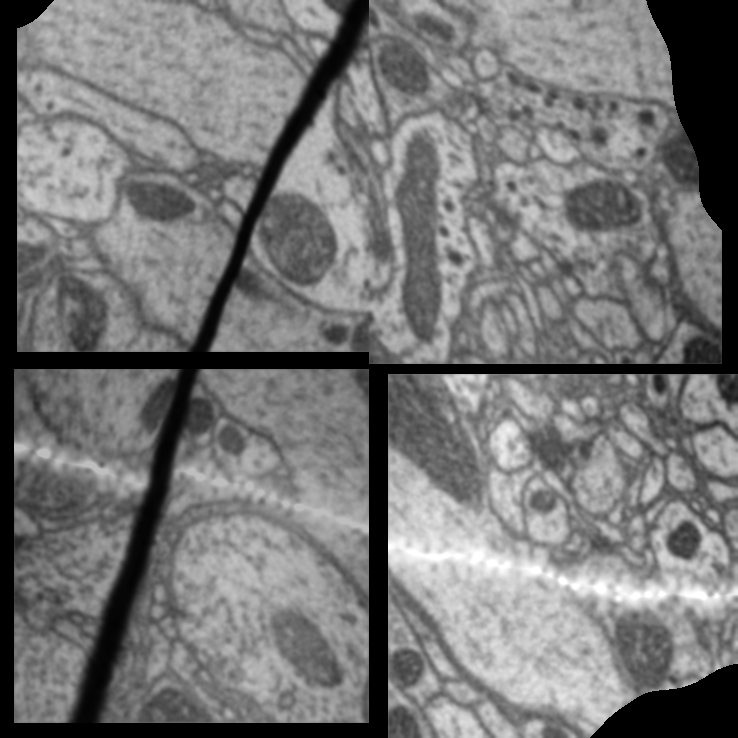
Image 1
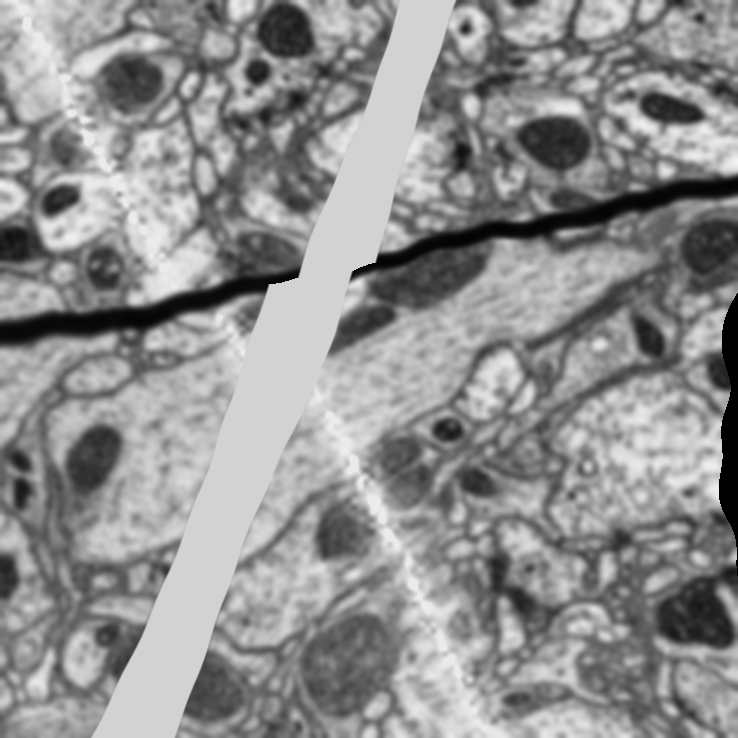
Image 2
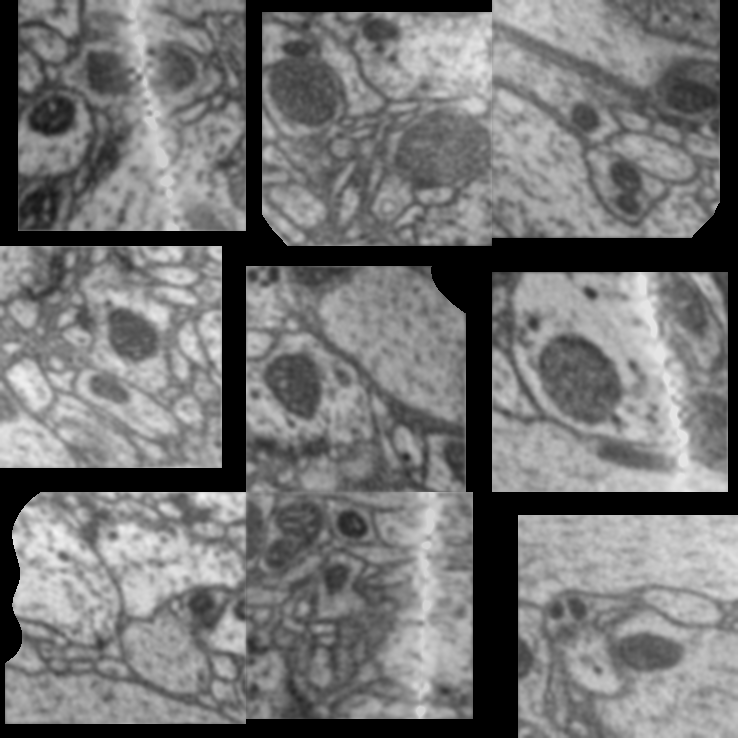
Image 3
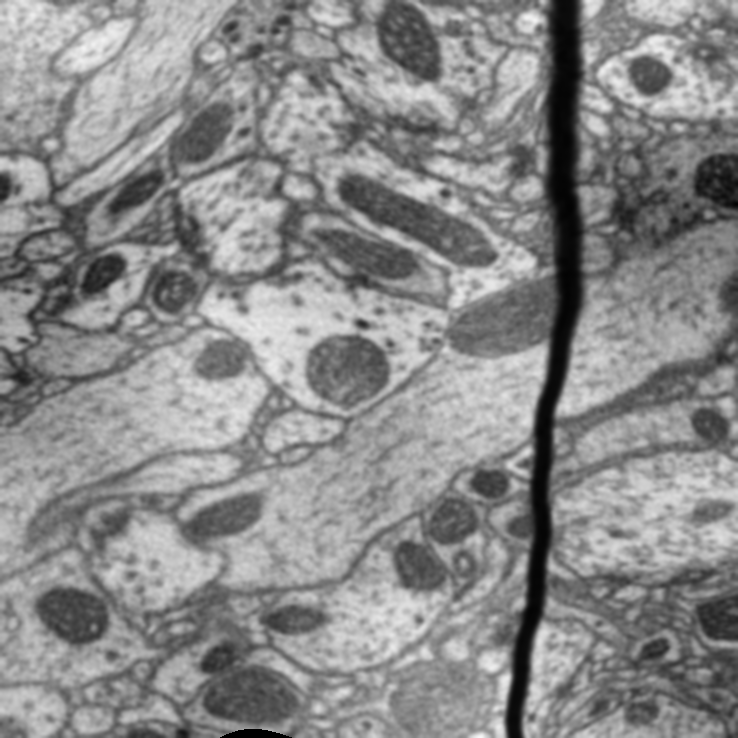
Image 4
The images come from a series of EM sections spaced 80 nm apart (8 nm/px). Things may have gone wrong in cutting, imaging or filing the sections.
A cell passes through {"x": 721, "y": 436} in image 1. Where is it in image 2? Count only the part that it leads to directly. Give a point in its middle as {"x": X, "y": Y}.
{"x": 607, "y": 10}

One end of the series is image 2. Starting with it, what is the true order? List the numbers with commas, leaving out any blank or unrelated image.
2, 3, 4, 1

